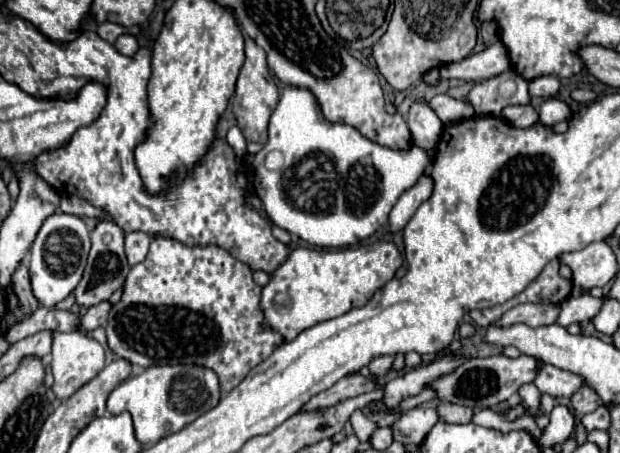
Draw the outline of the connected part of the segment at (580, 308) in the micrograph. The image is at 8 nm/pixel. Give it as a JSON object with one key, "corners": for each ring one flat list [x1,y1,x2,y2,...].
{"corners":[[588,293,580,295,580,297,566,297,562,303,560,303,560,317,558,317,558,323,568,327,570,323,580,323,580,321,590,321,598,315,602,307,602,299,596,299]]}

